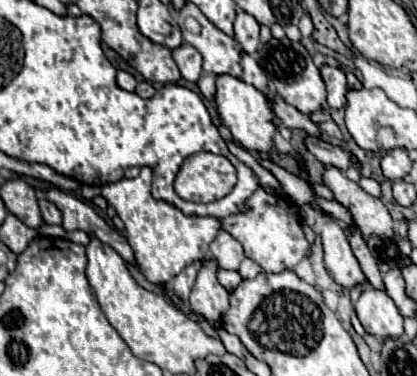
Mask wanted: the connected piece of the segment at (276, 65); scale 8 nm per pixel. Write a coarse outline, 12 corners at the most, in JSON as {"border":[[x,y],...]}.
{"border":[[299,41],[261,43],[259,67],[305,115],[327,107],[325,83]]}

